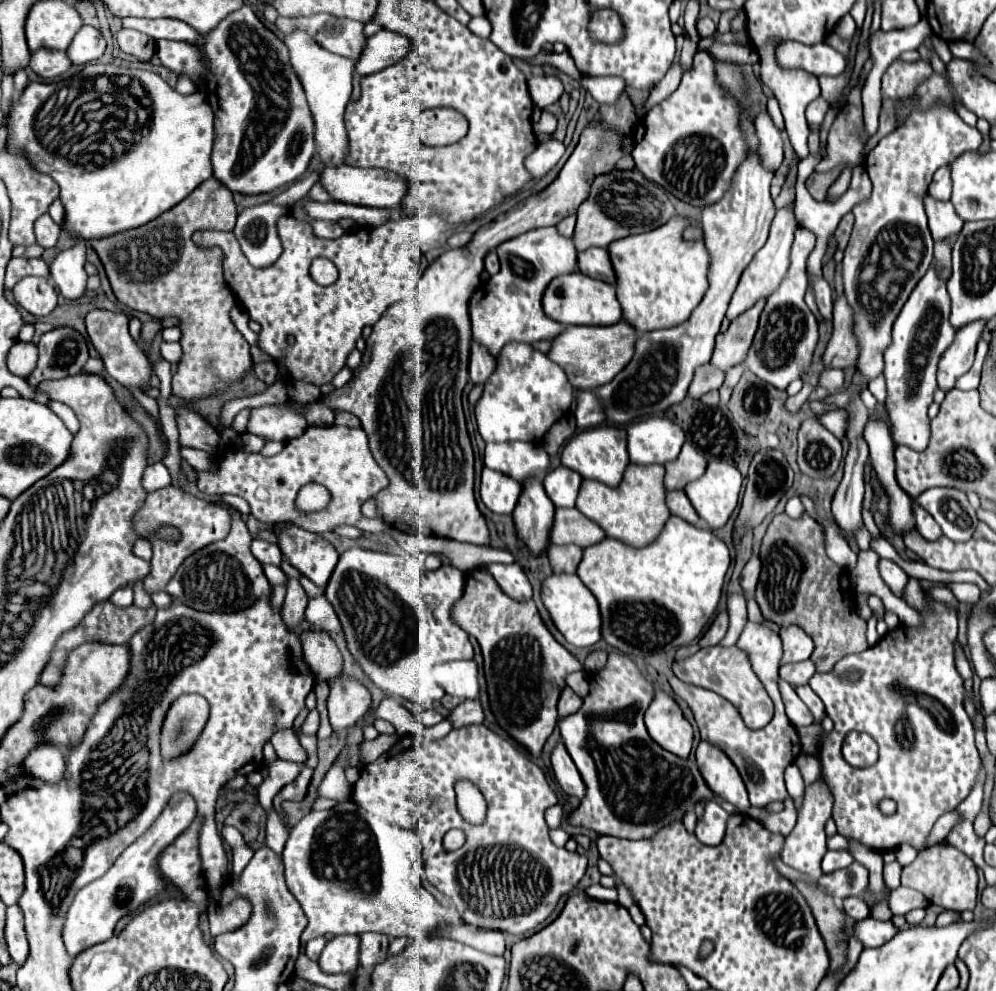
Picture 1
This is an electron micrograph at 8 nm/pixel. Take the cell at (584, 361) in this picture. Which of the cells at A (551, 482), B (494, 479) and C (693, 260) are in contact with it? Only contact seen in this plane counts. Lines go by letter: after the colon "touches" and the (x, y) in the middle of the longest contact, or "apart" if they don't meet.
A: apart
B: apart
C: touches (631, 324)

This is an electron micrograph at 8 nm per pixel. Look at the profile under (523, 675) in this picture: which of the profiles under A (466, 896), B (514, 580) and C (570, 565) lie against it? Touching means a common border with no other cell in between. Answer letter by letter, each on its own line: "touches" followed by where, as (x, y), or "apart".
A: touches (523, 746)
B: touches (501, 588)
C: apart

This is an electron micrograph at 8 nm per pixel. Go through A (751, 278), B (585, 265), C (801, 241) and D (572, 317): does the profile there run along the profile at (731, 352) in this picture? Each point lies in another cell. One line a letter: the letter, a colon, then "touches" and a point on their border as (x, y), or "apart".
A: touches (748, 308)
B: apart
C: touches (755, 332)
D: apart

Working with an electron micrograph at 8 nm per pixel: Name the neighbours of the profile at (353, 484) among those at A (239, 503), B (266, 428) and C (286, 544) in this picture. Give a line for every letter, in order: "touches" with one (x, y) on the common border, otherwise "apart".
A: touches (241, 497)
B: touches (297, 436)
C: touches (278, 522)

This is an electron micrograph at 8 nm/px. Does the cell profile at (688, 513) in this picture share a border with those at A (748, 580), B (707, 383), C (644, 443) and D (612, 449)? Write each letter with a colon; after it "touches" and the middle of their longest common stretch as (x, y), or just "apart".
A: apart
B: apart
C: apart
D: apart

